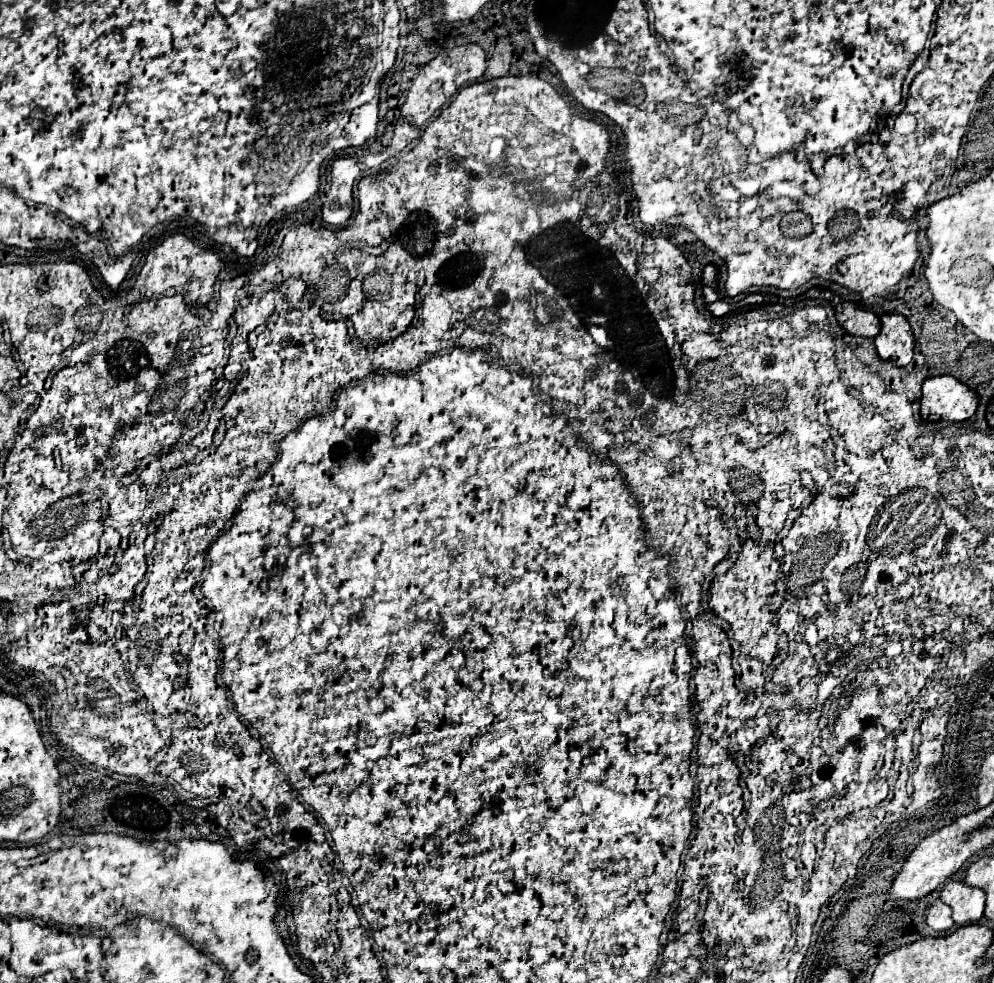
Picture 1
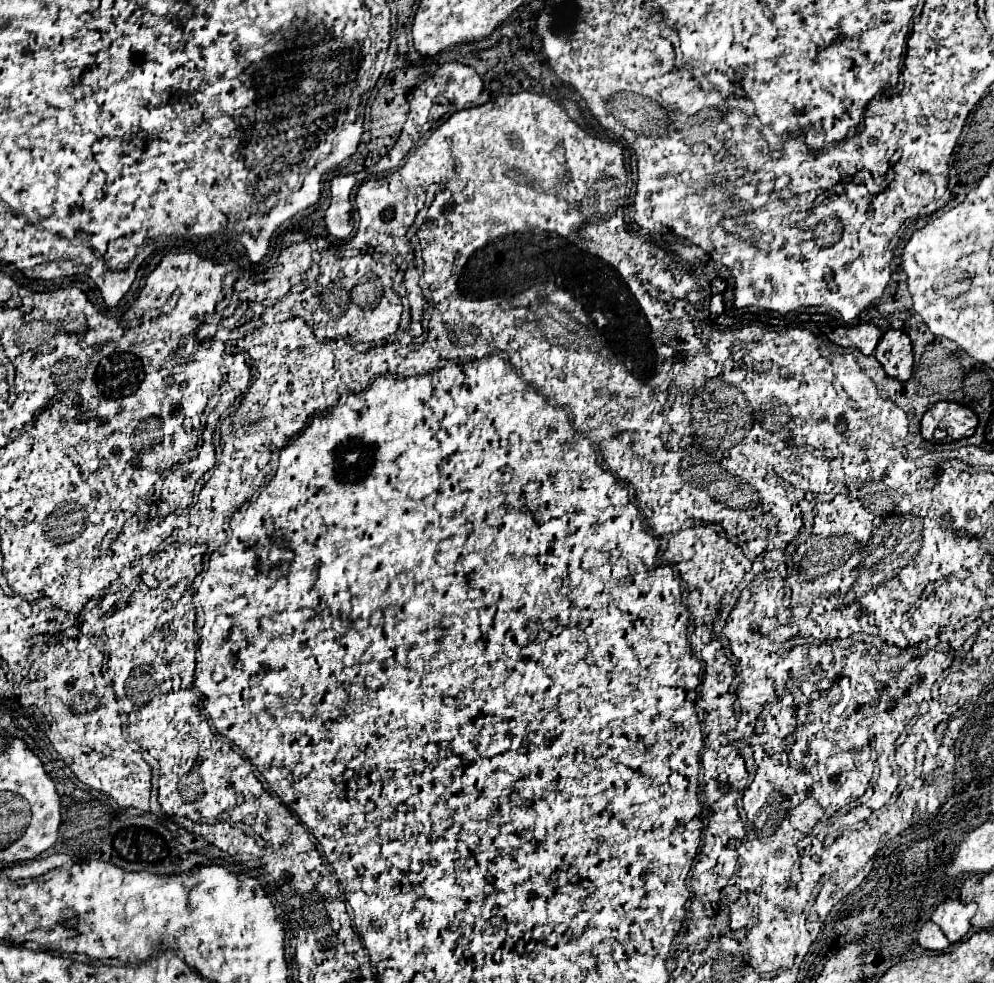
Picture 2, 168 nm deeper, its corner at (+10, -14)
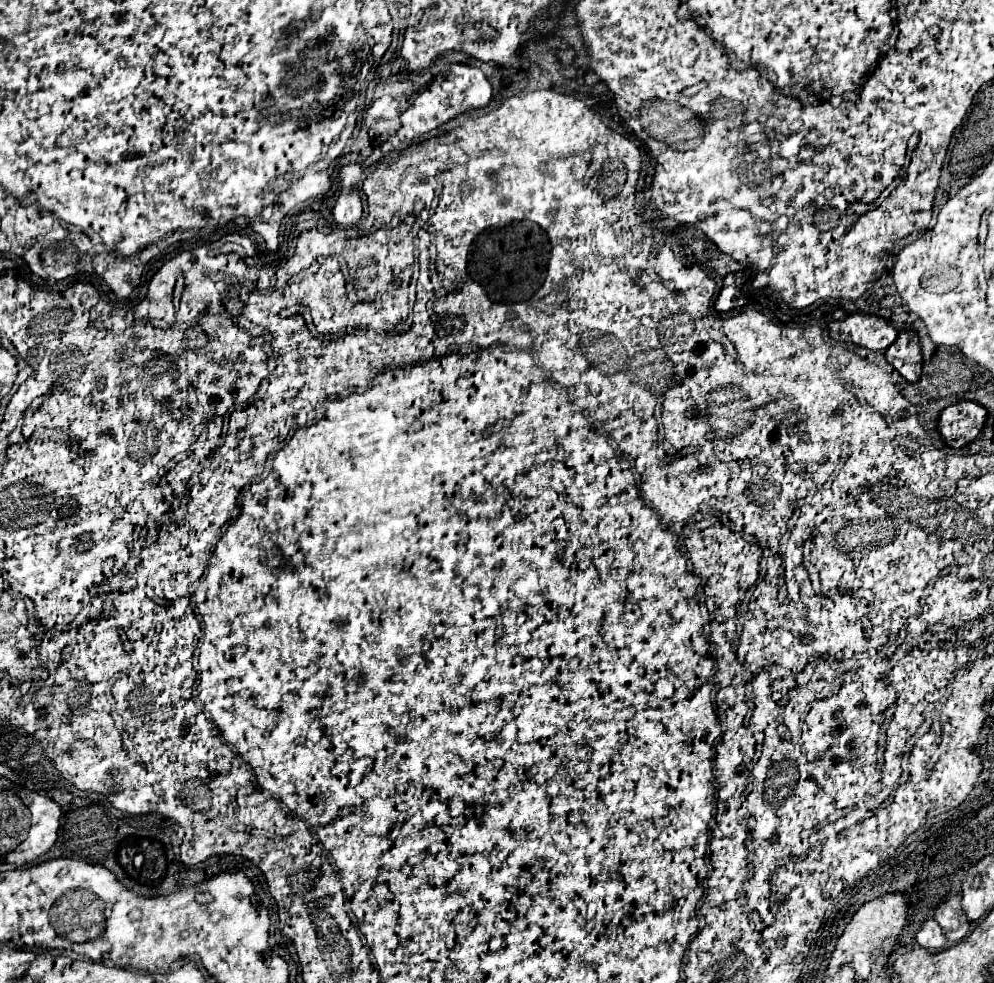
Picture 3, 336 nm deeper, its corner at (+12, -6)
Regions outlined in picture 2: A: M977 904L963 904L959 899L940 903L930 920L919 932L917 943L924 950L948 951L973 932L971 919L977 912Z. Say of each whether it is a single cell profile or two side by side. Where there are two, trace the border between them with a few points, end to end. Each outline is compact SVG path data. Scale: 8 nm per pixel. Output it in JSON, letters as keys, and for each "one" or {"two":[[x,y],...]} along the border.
{"A":{"two":[[930,920],[944,934],[951,947]]}}

